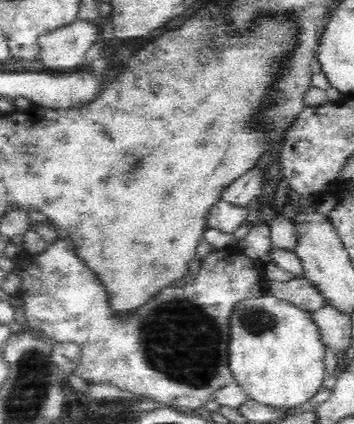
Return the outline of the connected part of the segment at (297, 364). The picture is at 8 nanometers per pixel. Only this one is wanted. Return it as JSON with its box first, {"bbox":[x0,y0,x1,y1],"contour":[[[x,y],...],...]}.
{"bbox":[228,296,327,408],"contour":[[[275,296],[248,297],[234,305],[229,316],[228,366],[235,382],[248,395],[248,399],[274,407],[295,408],[311,399],[327,378],[324,374],[324,356],[327,352],[320,340],[313,313],[298,308]]]}

